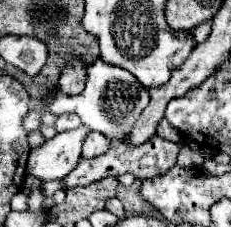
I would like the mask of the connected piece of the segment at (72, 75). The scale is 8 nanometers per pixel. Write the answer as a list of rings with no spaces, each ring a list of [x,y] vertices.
[[[71,63],[63,69],[59,87],[67,95],[77,95],[85,87],[85,65],[83,63]]]

